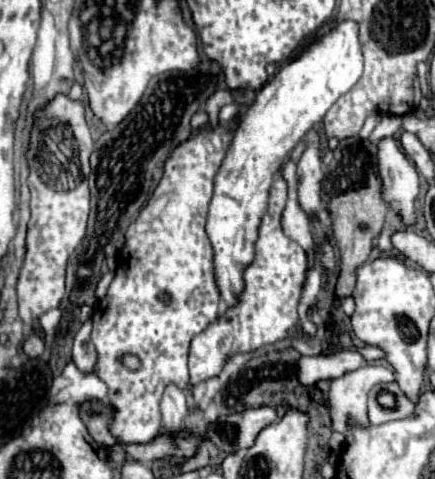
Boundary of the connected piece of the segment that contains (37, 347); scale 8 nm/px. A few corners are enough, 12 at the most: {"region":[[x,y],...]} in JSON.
{"region":[[36,334],[24,342],[24,352],[30,358],[42,356],[44,340]]}

